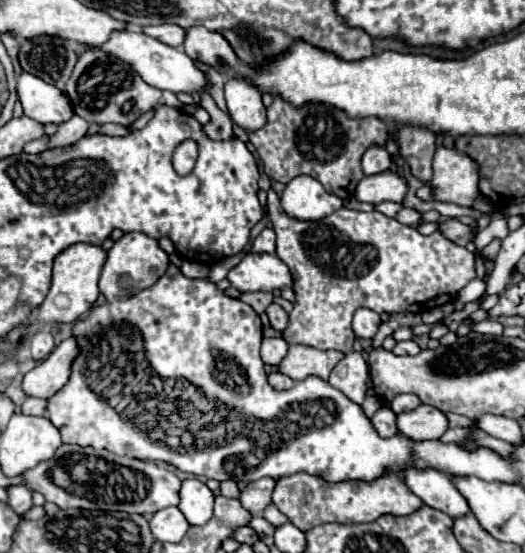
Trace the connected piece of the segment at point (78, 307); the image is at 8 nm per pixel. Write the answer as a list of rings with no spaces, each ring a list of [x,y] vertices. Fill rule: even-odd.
[[[83,242],[73,244],[73,246],[65,248],[61,254],[57,254],[55,264],[53,264],[53,278],[51,278],[49,294],[43,300],[43,304],[39,304],[31,312],[31,322],[21,332],[25,336],[31,336],[37,330],[41,330],[47,322],[73,322],[83,312],[91,310],[99,296],[97,282],[99,282],[99,274],[101,274],[105,260],[107,260],[107,252],[101,246],[83,244]]]

